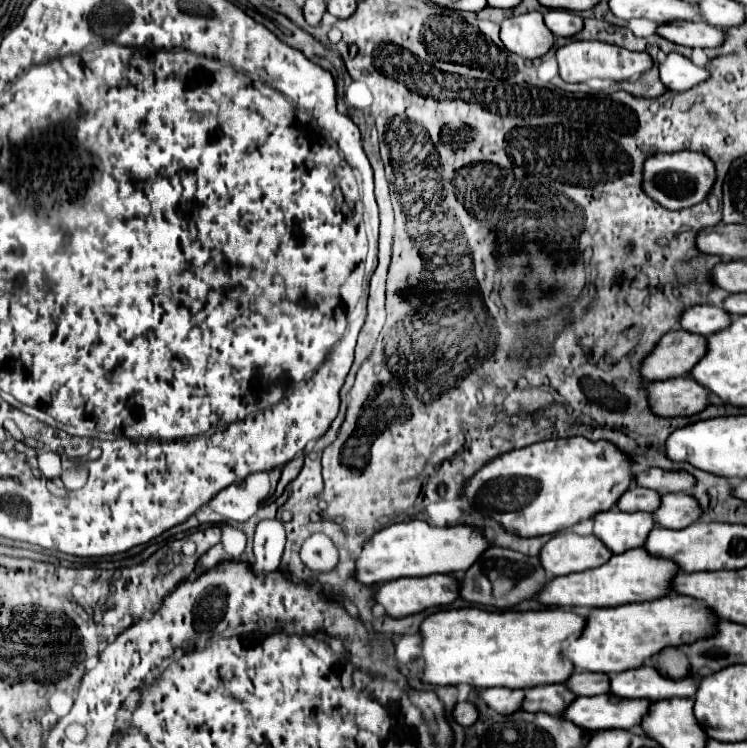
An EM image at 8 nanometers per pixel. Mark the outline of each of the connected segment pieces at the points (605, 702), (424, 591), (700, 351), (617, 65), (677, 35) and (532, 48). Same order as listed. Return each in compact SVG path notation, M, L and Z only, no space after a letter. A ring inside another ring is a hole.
M615 694L579 696L567 710L565 718L587 732L613 728L639 728L651 702L647 698L617 698Z
M433 574L425 578L399 578L385 582L377 588L375 600L385 608L385 612L393 618L405 618L417 612L423 612L427 608L435 606L447 606L459 598L459 582L455 576L449 574Z
M687 330L669 332L661 338L661 344L645 358L641 374L647 380L669 380L689 376L689 370L707 354L705 338Z
M571 42L557 50L557 62L559 62L559 74L565 82L587 82L591 78L623 82L639 78L653 66L653 58L647 52L629 52L625 48L605 42Z
M703 20L669 22L659 26L657 32L675 44L683 44L691 48L719 48L727 38L725 28L709 26Z
M527 12L503 20L501 40L507 50L529 60L545 56L555 44L555 36L545 26L541 12Z

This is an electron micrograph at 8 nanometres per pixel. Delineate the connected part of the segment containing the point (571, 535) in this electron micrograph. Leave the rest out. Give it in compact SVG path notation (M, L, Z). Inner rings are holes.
M573 530L555 534L541 550L541 566L549 576L565 576L569 572L585 572L601 566L613 556L597 536L579 536Z

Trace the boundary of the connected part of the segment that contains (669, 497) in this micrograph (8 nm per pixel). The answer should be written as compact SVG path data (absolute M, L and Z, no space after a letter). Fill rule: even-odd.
M685 492L679 494L665 494L661 508L653 512L659 526L665 528L687 528L689 524L697 522L703 516L703 508L699 506L697 498Z

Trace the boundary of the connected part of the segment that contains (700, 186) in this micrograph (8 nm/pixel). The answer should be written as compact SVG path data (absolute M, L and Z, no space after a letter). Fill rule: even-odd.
M681 150L681 152L673 152L673 154L655 154L655 156L647 158L647 162L645 162L643 190L645 190L645 194L649 194L649 198L659 202L661 206L665 206L669 210L683 210L683 208L691 208L691 206L703 202L707 198L707 194L711 192L715 178L717 178L715 164L703 152Z

